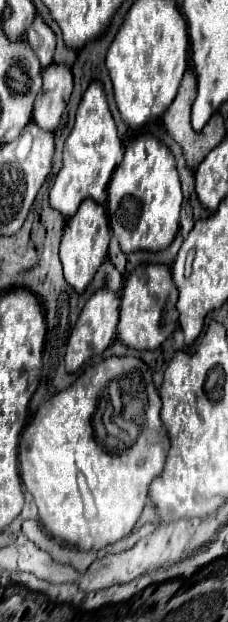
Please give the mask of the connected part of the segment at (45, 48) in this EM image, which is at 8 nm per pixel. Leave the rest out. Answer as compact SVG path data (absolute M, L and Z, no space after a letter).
M35 16L31 26L27 28L27 40L33 46L39 62L43 68L53 64L53 52L55 52L55 32L43 22L41 16Z

